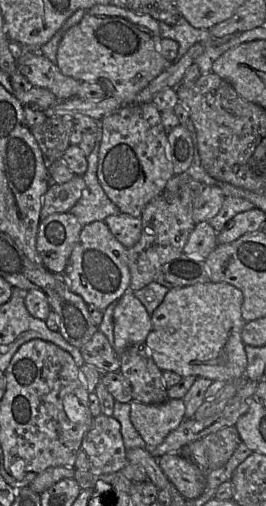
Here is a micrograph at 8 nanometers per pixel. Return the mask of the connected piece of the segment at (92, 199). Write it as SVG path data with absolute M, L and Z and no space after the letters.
M100 121L98 131L95 133L95 147L87 156L88 167L82 176L85 182L81 198L70 209L69 213L76 216L82 226L94 221L104 221L108 216L120 213L118 207L108 198L97 178L98 153L101 141Z

